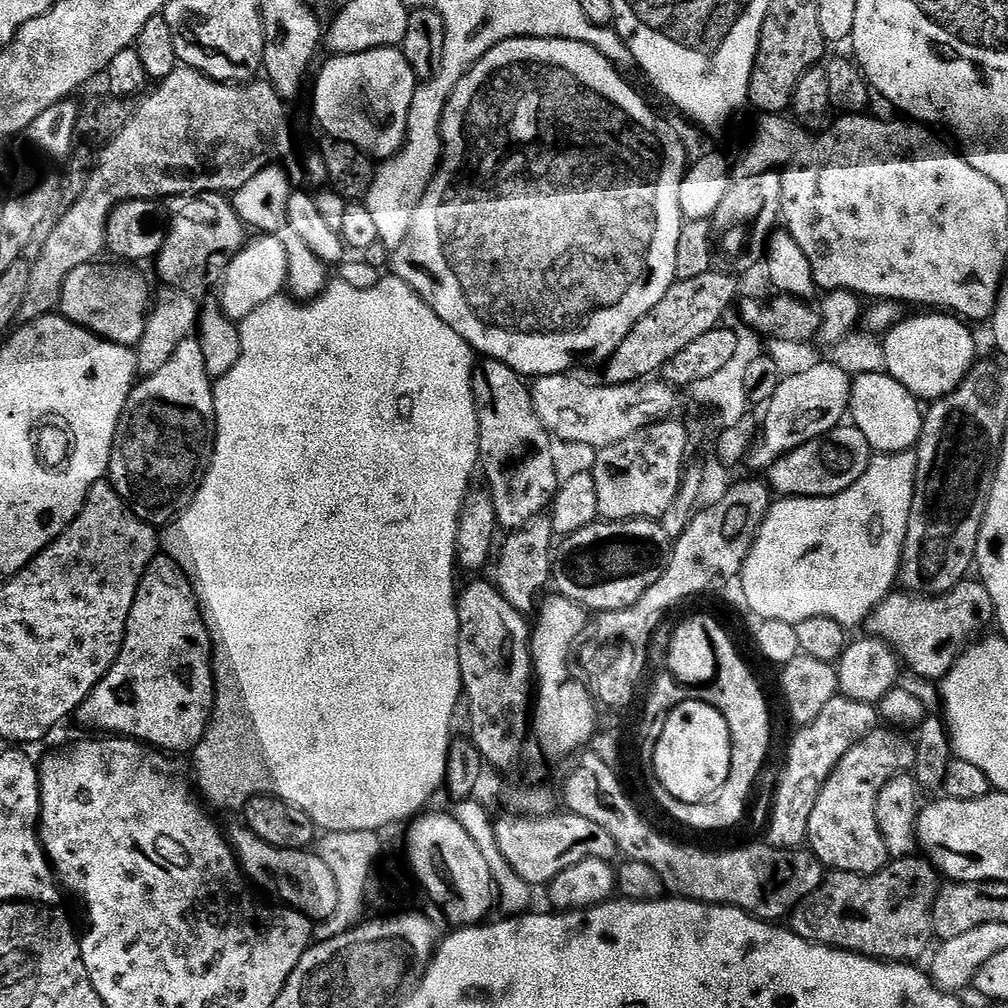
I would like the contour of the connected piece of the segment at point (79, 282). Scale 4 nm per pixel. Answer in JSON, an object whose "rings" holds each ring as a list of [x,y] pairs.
{"rings":[[[100,263],[83,264],[69,274],[60,288],[59,311],[64,319],[103,336],[111,344],[135,346],[140,343],[144,333],[146,313],[150,308],[150,292],[148,296],[143,278],[132,269],[135,267]]]}

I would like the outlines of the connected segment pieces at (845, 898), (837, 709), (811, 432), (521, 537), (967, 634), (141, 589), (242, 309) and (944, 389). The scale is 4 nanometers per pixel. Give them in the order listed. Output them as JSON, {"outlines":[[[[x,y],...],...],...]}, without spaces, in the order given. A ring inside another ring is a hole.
{"outlines":[[[[915,855],[893,859],[872,876],[835,873],[836,884],[821,884],[812,896],[792,909],[791,931],[814,944],[855,952],[871,960],[919,961],[919,956],[929,951],[928,943],[934,940],[932,907],[942,880],[931,860],[916,859]]],[[[837,694],[826,702],[822,714],[814,722],[803,725],[788,748],[788,761],[776,788],[776,801],[772,804],[772,821],[768,824],[767,843],[781,850],[796,850],[808,839],[810,810],[814,810],[816,795],[827,782],[838,762],[861,738],[878,724],[877,705],[860,702],[849,696]]],[[[825,362],[810,365],[809,370],[802,374],[783,377],[763,409],[764,424],[762,420],[758,435],[746,457],[746,464],[766,470],[785,452],[793,452],[798,446],[824,436],[831,428],[837,427],[849,411],[852,379],[837,365]]],[[[541,514],[535,516],[526,526],[509,531],[505,536],[508,537],[501,548],[499,545],[500,557],[496,560],[496,569],[490,575],[490,580],[500,591],[502,598],[506,598],[510,606],[514,606],[514,610],[528,614],[528,611],[531,613],[537,607],[538,601],[545,595],[544,587],[549,587],[550,584],[554,551],[552,522],[547,515]]],[[[965,578],[949,590],[937,596],[921,596],[903,590],[893,590],[885,596],[884,601],[877,608],[872,609],[866,621],[867,635],[884,640],[900,657],[900,663],[916,676],[924,680],[940,680],[951,673],[957,660],[961,659],[964,643],[979,630],[983,624],[991,625],[994,620],[992,599],[986,586],[976,578]]],[[[157,555],[140,579],[120,652],[110,671],[92,687],[84,705],[76,709],[75,719],[80,719],[88,728],[101,728],[104,731],[101,733],[131,738],[153,749],[176,754],[172,752],[184,752],[187,748],[189,751],[199,744],[208,728],[213,703],[212,645],[200,611],[200,601],[196,599],[191,580],[180,566],[167,555]]],[[[256,234],[253,237],[253,240],[251,237],[244,247],[223,265],[224,281],[220,284],[218,312],[233,322],[242,321],[250,314],[254,314],[258,306],[270,302],[285,289],[287,256],[282,242],[267,234]]],[[[944,310],[921,312],[924,312],[921,316],[912,316],[909,320],[901,319],[883,337],[885,369],[889,376],[900,382],[906,390],[912,392],[921,401],[931,402],[941,400],[968,377],[968,371],[977,363],[976,340],[972,337],[971,330],[968,329],[971,327],[961,317]]]]}

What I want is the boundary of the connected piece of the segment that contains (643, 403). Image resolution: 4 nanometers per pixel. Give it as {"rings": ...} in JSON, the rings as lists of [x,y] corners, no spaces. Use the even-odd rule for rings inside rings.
{"rings":[[[572,374],[539,377],[530,391],[534,410],[549,437],[568,444],[585,444],[591,450],[602,449],[648,424],[671,417],[678,395],[673,385],[660,378],[634,384],[587,384],[584,380],[575,380]]]}

